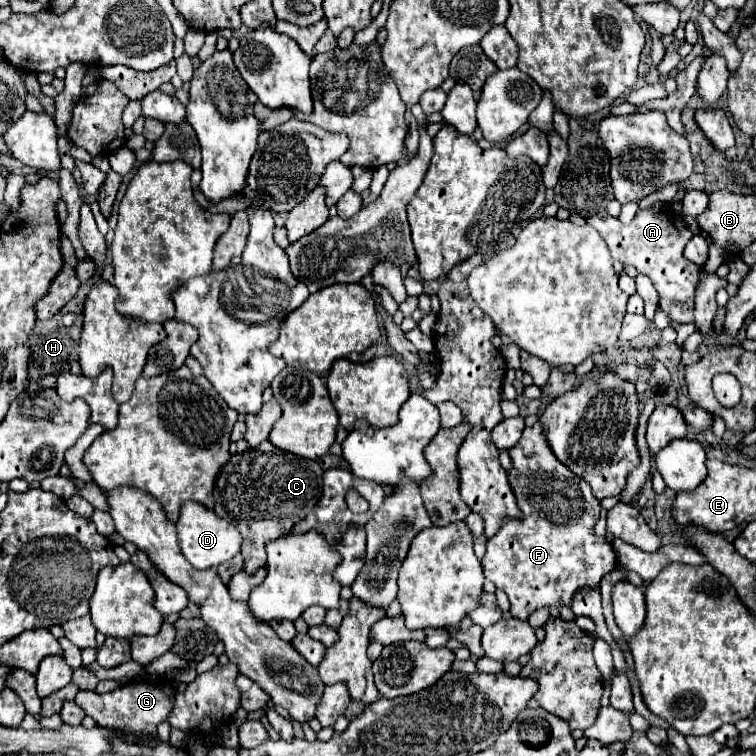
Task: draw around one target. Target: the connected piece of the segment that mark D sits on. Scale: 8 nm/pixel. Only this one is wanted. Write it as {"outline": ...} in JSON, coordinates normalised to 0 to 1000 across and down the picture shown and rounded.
{"outline":[[[259,663],[241,665],[238,684],[233,689],[233,700],[235,700],[235,721],[238,721],[241,731],[243,731],[243,737],[259,753],[288,750],[291,745],[304,742],[310,734],[317,731],[320,708],[315,705],[315,700],[310,700],[310,694],[304,689],[288,684],[283,676],[272,673],[270,668],[265,668]]]}

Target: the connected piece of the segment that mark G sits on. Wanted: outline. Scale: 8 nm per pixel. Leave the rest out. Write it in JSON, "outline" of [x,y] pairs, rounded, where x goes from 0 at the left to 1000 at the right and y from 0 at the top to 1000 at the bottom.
{"outline":[[[188,890],[180,898],[138,919],[124,914],[103,914],[98,927],[114,940],[114,946],[119,946],[135,962],[151,962],[172,972],[180,972],[180,970],[206,972],[206,959],[220,954],[225,946],[225,938],[230,933],[230,919],[233,919],[233,911],[222,896]]]}

